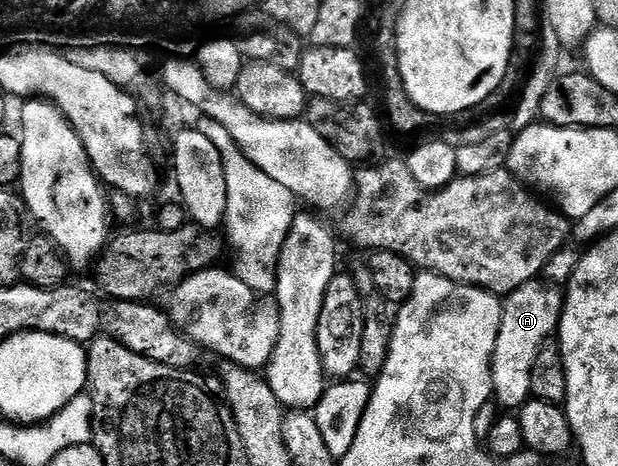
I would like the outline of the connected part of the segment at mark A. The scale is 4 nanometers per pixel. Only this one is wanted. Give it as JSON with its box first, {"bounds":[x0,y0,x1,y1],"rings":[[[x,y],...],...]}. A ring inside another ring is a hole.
{"bounds":[492,280,564,412],"rings":[[[535,280],[516,288],[516,292],[505,295],[500,316],[500,332],[496,336],[496,348],[492,352],[492,398],[503,406],[503,411],[517,412],[532,395],[532,372],[536,360],[542,351],[542,345],[555,337],[558,321],[562,319],[562,304],[564,294],[557,286],[551,286],[542,280]]]}

